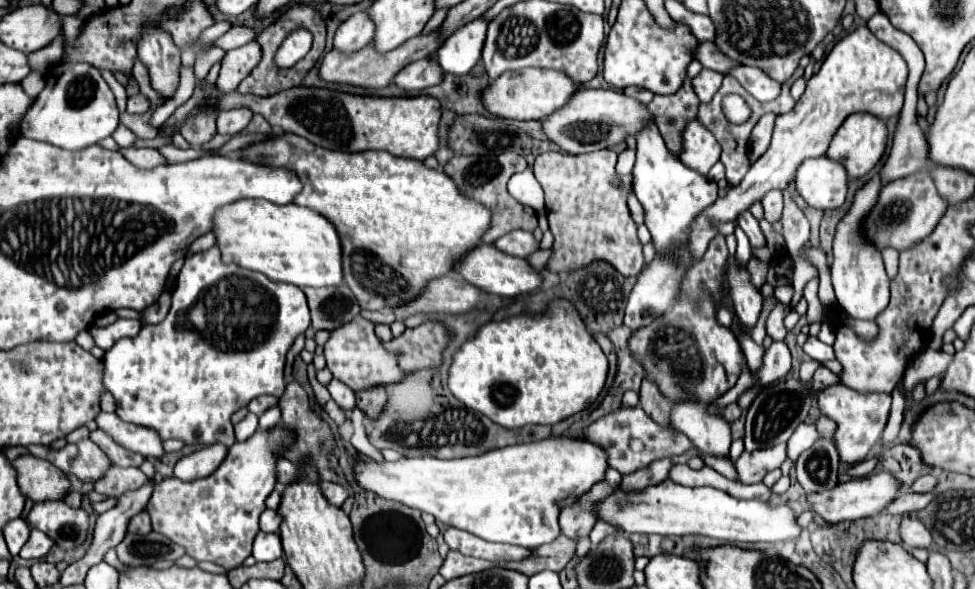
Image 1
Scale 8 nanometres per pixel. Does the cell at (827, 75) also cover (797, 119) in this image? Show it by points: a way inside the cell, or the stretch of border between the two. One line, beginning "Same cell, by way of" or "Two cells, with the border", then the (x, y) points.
Same cell, by way of (811, 97)

